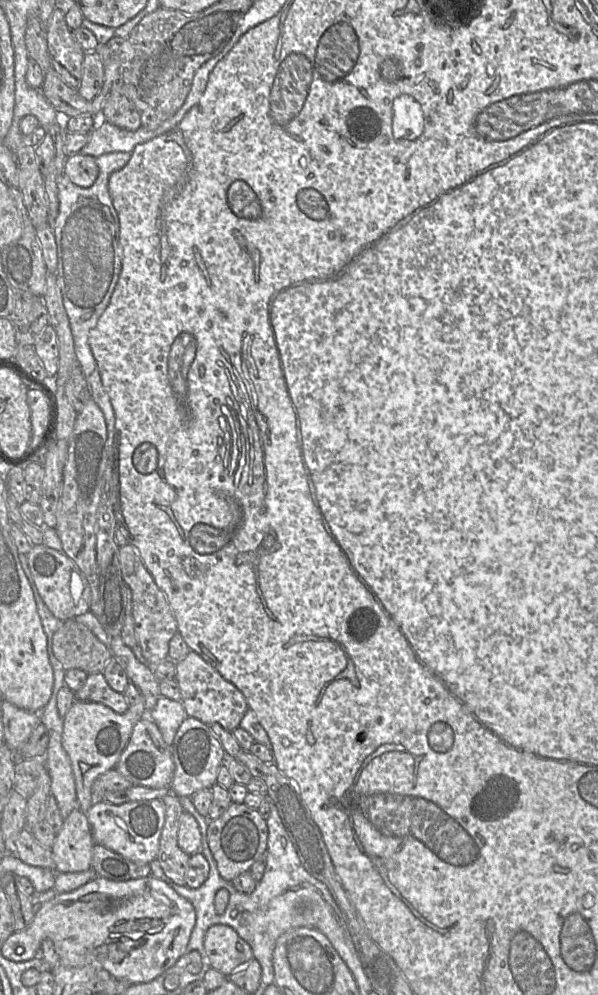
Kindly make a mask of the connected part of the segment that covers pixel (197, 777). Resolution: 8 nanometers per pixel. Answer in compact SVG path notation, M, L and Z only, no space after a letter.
M186 717L180 725L170 748L174 772L169 788L173 795L178 798L189 798L194 793L211 789L216 784L219 768L224 764L227 756L210 725L194 717Z

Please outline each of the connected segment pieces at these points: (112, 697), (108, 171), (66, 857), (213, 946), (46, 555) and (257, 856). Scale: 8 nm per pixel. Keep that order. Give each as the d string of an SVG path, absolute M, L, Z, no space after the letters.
M102 672L89 674L74 695L76 701L101 703L117 713L123 713L129 708L123 693L113 690Z
M111 152L96 157L99 175L90 187L75 185L65 174L58 174L59 211L54 219L57 245L56 283L69 317L77 360L84 375L96 368L89 345L90 331L108 307L122 270L123 249L119 219L108 190L109 176L129 161L129 152Z
M80 809L73 810L64 819L51 847L54 872L74 873L88 870L95 845L86 813Z
M226 925L208 928L203 940L211 968L229 976L254 959L252 948Z
M44 544L35 545L26 554L26 562L34 587L55 617L65 621L89 611L92 599L91 585L75 563L62 551Z
M232 803L221 816L208 821L204 839L220 877L231 882L243 872L249 872L256 861L264 859L268 843L267 820L257 809Z

